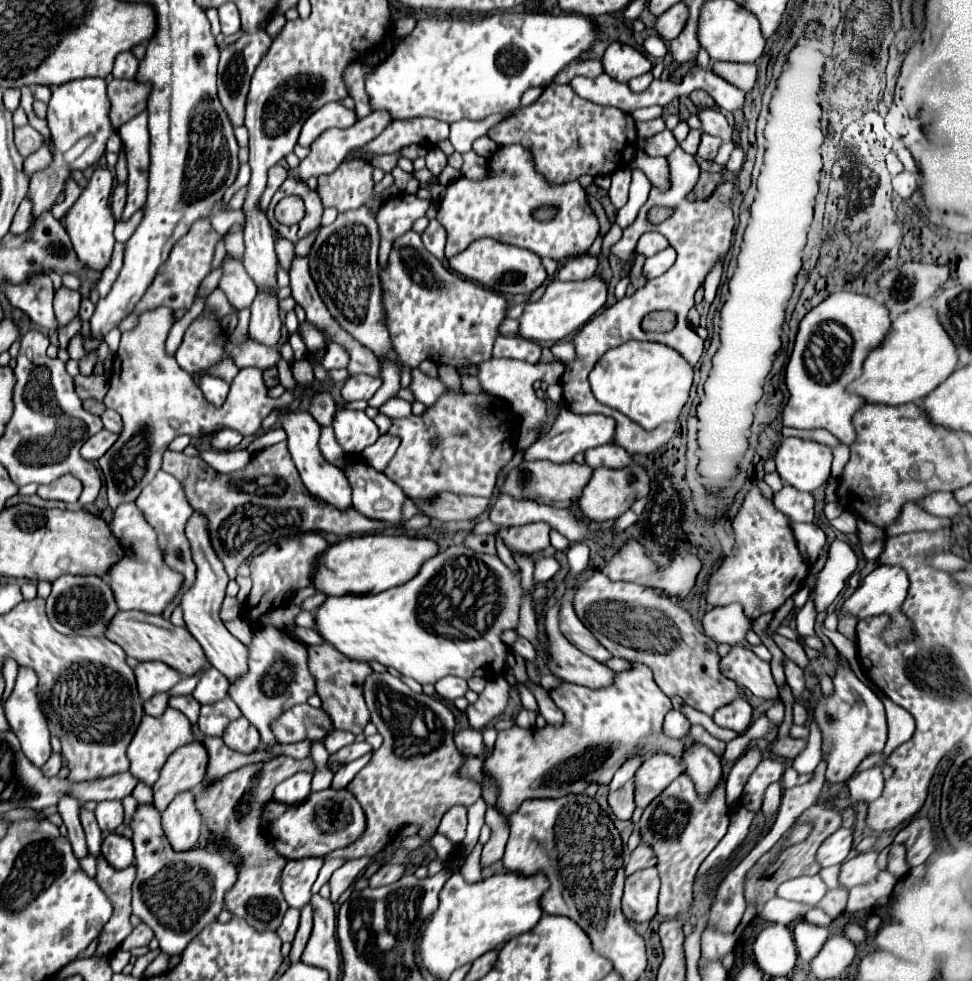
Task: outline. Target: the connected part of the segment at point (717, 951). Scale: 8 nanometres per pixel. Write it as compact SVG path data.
M705 927L703 935L701 935L701 951L703 951L703 963L705 961L713 961L713 959L721 959L725 953L733 951L735 945L735 937L729 933L721 933L719 929L709 929Z

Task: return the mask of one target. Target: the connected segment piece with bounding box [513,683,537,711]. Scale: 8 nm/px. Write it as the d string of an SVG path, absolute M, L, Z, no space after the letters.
M515 685L513 687L515 691L517 691L517 695L519 695L519 699L521 699L521 705L523 707L527 707L527 709L533 709L533 711L537 711L537 703L535 703L535 699L533 699L533 695L523 687L523 685Z

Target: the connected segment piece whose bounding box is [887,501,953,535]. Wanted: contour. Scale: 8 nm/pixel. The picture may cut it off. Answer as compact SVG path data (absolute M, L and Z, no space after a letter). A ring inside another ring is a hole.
M909 501L903 505L899 523L887 527L887 535L901 535L907 531L937 531L937 529L951 527L951 525L953 525L951 519L931 515L925 509L921 509L919 505Z

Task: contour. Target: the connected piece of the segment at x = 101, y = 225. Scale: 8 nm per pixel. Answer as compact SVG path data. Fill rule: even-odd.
M97 167L91 179L87 181L87 187L81 191L79 199L73 203L73 207L63 217L63 225L71 237L75 253L79 255L83 263L87 263L95 271L103 271L107 267L113 245L115 245L115 237L113 237L115 219L109 209L111 191L113 191L113 175L109 173L107 167Z

